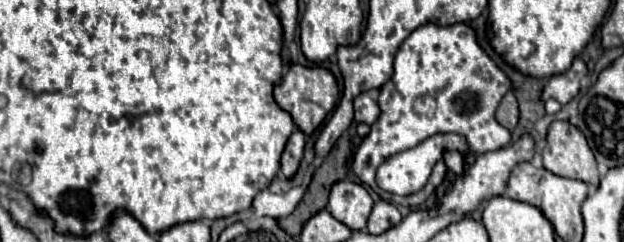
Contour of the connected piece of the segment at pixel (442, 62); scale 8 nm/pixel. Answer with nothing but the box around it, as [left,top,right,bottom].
[352,23,512,207]

